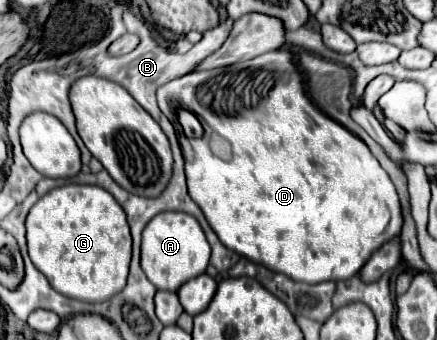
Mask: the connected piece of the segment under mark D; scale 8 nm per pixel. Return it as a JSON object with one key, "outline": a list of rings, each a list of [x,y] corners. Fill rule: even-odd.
{"outline":[[[273,50],[267,54],[261,54],[253,60],[249,60],[249,66],[245,64],[233,64],[233,66],[225,66],[225,68],[215,68],[215,70],[207,70],[207,72],[191,72],[185,74],[181,78],[175,78],[167,84],[163,84],[157,90],[157,100],[159,100],[159,108],[161,112],[173,122],[173,126],[177,128],[177,112],[179,108],[187,108],[191,110],[201,126],[205,128],[205,134],[201,138],[185,138],[181,136],[181,148],[183,148],[183,156],[185,156],[185,174],[187,174],[187,186],[189,186],[189,196],[195,200],[195,204],[203,210],[207,222],[211,222],[211,228],[215,230],[215,234],[219,236],[219,240],[233,252],[267,266],[269,270],[281,272],[293,280],[299,282],[337,282],[337,280],[347,280],[351,276],[355,276],[359,272],[359,268],[369,260],[369,256],[379,250],[383,244],[391,242],[393,238],[397,238],[401,234],[403,228],[403,214],[401,214],[401,202],[399,202],[399,194],[395,184],[391,182],[389,174],[381,168],[381,164],[373,158],[371,150],[351,132],[347,132],[347,128],[335,124],[335,120],[331,120],[329,116],[325,116],[319,108],[313,106],[313,102],[305,96],[303,92],[303,84],[301,84],[301,74],[293,64],[293,54],[289,50]],[[213,134],[221,134],[221,138],[229,140],[231,144],[231,160],[221,160],[217,158],[211,148],[211,136]]]}

